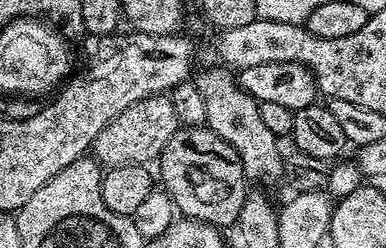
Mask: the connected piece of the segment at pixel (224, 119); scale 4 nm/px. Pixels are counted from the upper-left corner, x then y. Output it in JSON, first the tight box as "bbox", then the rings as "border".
{"bbox":[196,66,284,184],"border":[[[225,66],[210,68],[196,76],[196,83],[200,94],[204,97],[206,110],[205,127],[210,128],[236,154],[242,163],[242,169],[246,172],[247,181],[260,180],[264,184],[270,184],[273,180],[283,179],[284,152],[278,149],[279,137],[268,130],[268,125],[260,118],[258,101],[252,99],[241,86],[238,85],[238,77],[231,69]]]}

